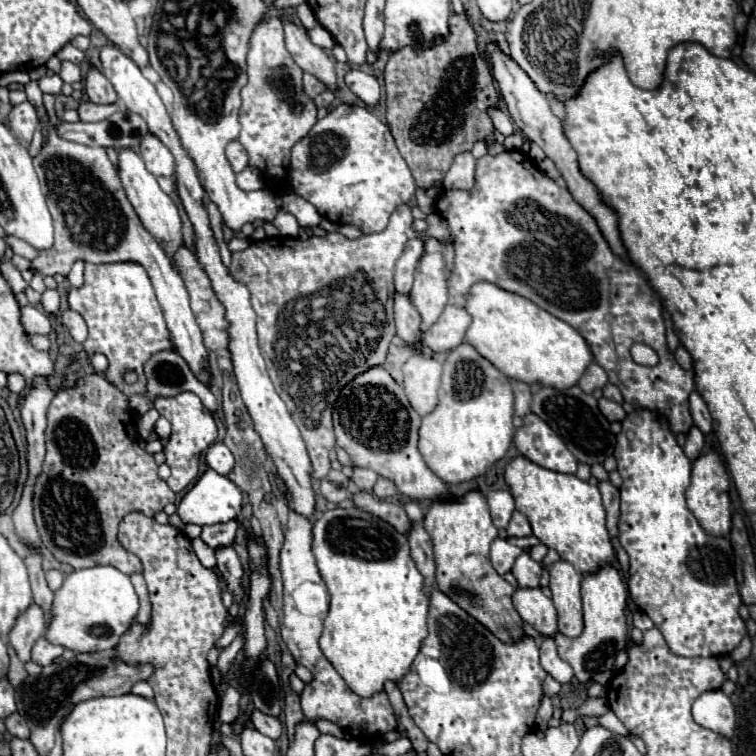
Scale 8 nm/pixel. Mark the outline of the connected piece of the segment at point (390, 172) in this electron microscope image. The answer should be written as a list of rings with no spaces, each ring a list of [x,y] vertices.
[[[339,105],[327,117],[319,119],[307,137],[295,143],[289,163],[289,189],[315,205],[321,217],[339,223],[355,225],[361,233],[379,233],[387,227],[389,215],[397,205],[409,203],[415,195],[415,181],[401,153],[397,151],[395,139],[385,123],[381,123],[369,109],[359,105]]]

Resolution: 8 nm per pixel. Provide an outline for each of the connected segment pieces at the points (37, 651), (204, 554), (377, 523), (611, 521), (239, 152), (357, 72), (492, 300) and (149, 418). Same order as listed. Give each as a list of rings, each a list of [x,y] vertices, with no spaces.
[[[39,639],[37,647],[33,647],[31,659],[33,659],[35,663],[39,663],[41,667],[45,667],[45,665],[51,665],[57,657],[61,657],[63,651],[65,651],[63,647],[53,647],[53,645],[47,643],[45,639]]]
[[[201,537],[193,539],[193,549],[195,549],[195,553],[203,565],[207,565],[209,569],[215,567],[215,551]]]
[[[357,507],[325,511],[313,523],[311,551],[331,595],[331,607],[325,617],[319,645],[351,691],[361,697],[371,697],[373,693],[383,691],[385,681],[399,681],[407,673],[421,641],[427,637],[429,597],[423,593],[423,575],[409,555],[407,537],[379,517]]]
[[[601,481],[599,483],[599,491],[603,497],[603,507],[607,513],[607,531],[611,537],[617,537],[617,523],[619,523],[619,491],[609,483],[609,481]]]
[[[231,141],[227,145],[227,149],[225,149],[225,155],[227,155],[227,159],[229,159],[229,163],[231,163],[231,167],[233,167],[235,173],[243,171],[249,165],[247,153],[245,153],[245,149],[243,149],[243,145],[239,141]]]
[[[351,69],[345,75],[345,83],[367,105],[375,105],[379,101],[379,83],[373,75],[363,73],[361,69]]]
[[[475,283],[467,295],[467,311],[471,313],[471,327],[467,329],[465,341],[471,343],[483,357],[487,357],[505,377],[523,381],[527,385],[541,385],[553,389],[569,389],[579,383],[587,367],[595,361],[587,341],[565,321],[553,317],[545,309],[537,307],[533,301],[507,293],[491,283]]]
[[[152,408],[149,413],[141,416],[141,419],[137,422],[137,433],[141,439],[147,440],[149,433],[151,433],[153,427],[155,427],[155,421],[157,421],[159,417],[160,414],[155,408]]]

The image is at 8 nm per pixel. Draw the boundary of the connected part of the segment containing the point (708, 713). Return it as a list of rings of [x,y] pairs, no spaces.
[[[707,691],[699,695],[693,703],[693,719],[723,737],[733,737],[735,731],[735,707],[731,699],[721,691]]]

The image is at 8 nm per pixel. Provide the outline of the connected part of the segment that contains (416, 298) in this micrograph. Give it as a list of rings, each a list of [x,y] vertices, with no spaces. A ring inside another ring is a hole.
[[[427,239],[427,253],[423,255],[411,287],[411,303],[421,315],[419,339],[423,339],[425,331],[439,319],[439,313],[447,305],[447,277],[441,243],[437,239]]]

